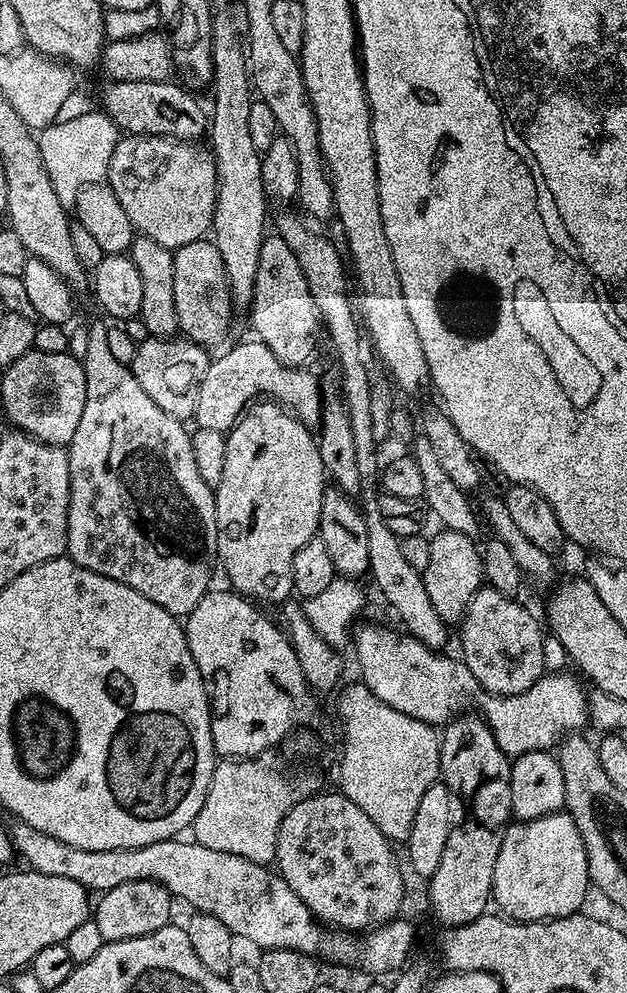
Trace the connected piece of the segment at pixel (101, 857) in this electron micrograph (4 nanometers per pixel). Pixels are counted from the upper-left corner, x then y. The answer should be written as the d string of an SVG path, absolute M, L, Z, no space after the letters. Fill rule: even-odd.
M19 822L13 823L10 828L10 835L12 837L12 845L17 852L17 855L25 860L27 867L33 872L38 874L46 874L47 876L53 876L54 878L71 878L74 882L78 882L83 885L84 888L91 890L96 894L103 894L114 890L114 886L122 886L122 882L138 882L139 880L157 880L161 886L167 888L172 893L173 897L177 901L185 900L189 904L189 909L197 912L205 912L210 914L214 918L218 918L218 922L222 922L222 926L226 926L231 930L233 937L239 938L241 941L249 940L250 943L258 946L257 949L268 951L270 949L294 949L298 953L306 953L313 958L332 960L340 964L352 964L356 960L361 959L363 953L363 945L361 941L351 933L345 933L340 930L334 931L325 925L322 925L319 920L313 915L312 911L302 902L302 898L299 898L298 894L294 893L290 884L285 879L279 876L277 871L270 869L267 865L255 864L250 862L246 858L242 858L238 854L226 854L225 852L219 852L218 850L210 850L210 846L202 846L193 842L191 839L184 840L185 838L173 838L171 840L163 840L162 842L154 842L150 846L142 846L141 848L119 848L118 850L82 850L81 848L75 848L70 846L66 842L62 842L62 838L54 838L50 834L42 834L42 830L34 830L34 826L29 824L22 824Z

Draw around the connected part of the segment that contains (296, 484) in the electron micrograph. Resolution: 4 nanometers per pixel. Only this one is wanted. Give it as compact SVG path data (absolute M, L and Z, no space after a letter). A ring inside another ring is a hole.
M256 402L236 421L231 432L227 433L224 445L226 462L222 462L222 478L214 486L219 567L224 567L224 572L232 583L229 585L241 596L253 602L269 600L270 603L279 605L287 601L294 592L294 554L298 554L304 543L317 535L320 527L326 473L317 437L309 425L293 416L287 408L275 402Z

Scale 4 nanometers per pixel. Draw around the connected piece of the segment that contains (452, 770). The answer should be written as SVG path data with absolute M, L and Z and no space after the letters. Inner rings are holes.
M461 714L443 725L440 732L440 780L449 793L468 802L468 790L462 786L466 780L512 783L512 760L501 750L488 723L479 715Z

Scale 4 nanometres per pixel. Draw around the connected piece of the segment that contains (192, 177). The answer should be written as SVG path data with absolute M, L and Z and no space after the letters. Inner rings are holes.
M131 134L125 135L114 146L114 154L110 158L108 179L106 182L112 187L114 194L118 194L118 202L122 202L122 210L126 210L126 218L130 218L133 229L139 235L154 238L154 242L162 242L162 246L173 250L186 246L195 240L203 240L209 235L214 206L216 205L216 163L214 162L211 151L207 147L199 148L200 146L196 142L174 140L166 136L134 136Z

